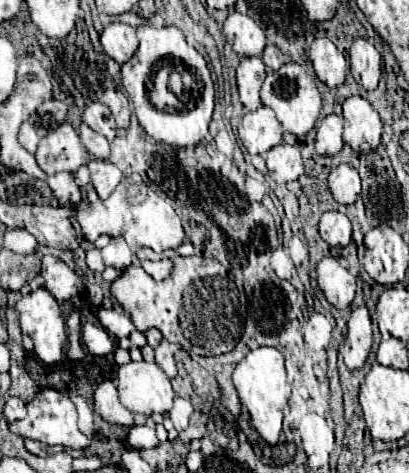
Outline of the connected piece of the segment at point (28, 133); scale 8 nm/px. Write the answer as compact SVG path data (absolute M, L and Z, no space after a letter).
M24 122L22 126L20 126L20 134L18 134L18 140L20 140L20 144L30 152L30 154L34 154L36 152L36 146L38 146L38 134L36 134L36 130L34 130L34 126L30 124L30 122Z

